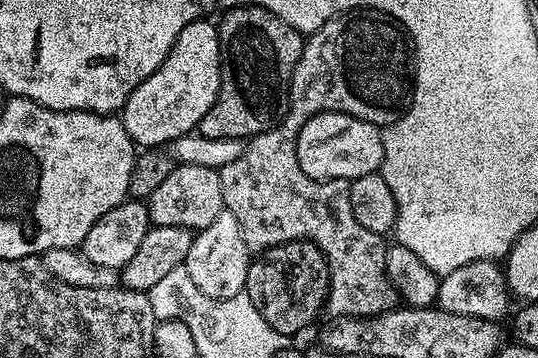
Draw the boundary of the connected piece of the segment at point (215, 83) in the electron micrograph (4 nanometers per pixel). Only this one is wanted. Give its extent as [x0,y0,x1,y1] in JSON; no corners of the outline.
[121,17,221,149]

